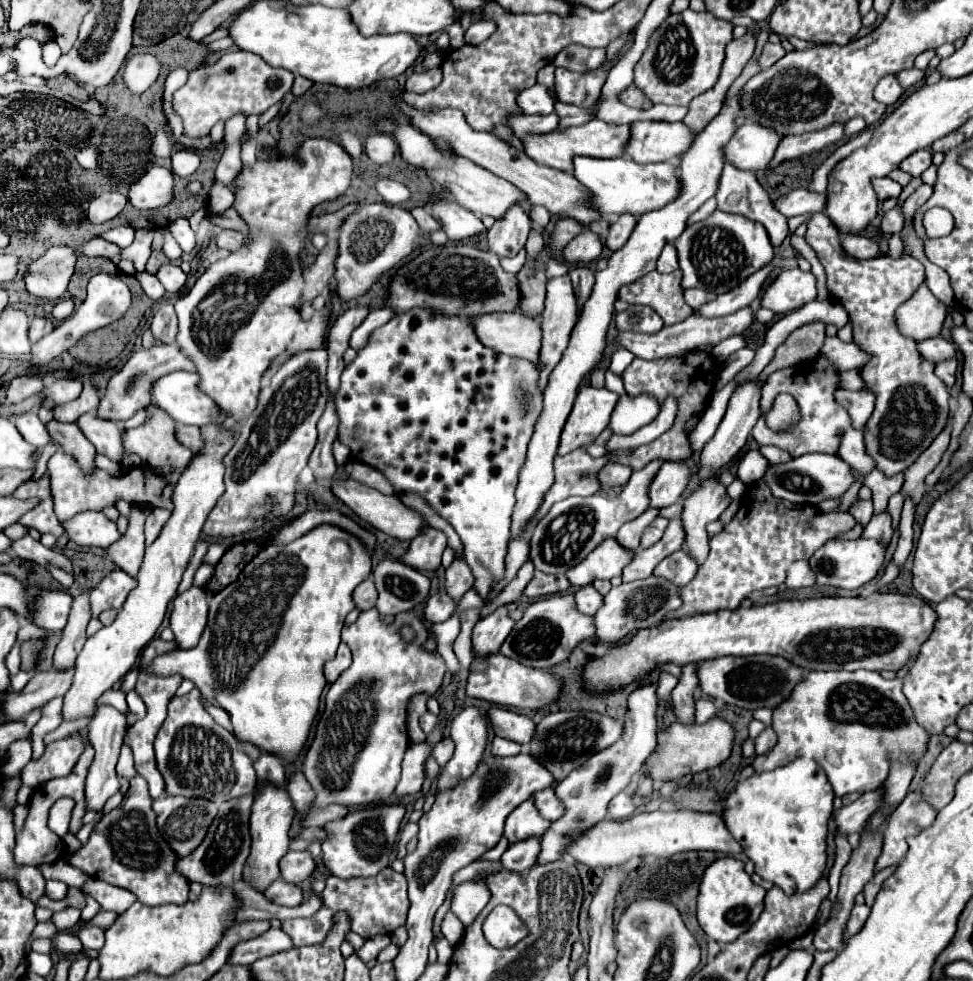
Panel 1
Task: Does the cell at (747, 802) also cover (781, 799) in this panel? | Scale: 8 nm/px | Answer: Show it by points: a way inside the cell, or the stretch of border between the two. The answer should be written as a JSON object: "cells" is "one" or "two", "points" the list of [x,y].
{"cells":"one","points":[[767,806]]}

